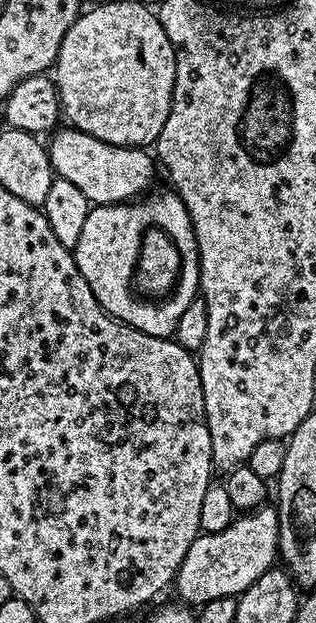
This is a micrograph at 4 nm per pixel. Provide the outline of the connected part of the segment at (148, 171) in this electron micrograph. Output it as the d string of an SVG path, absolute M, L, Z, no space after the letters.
M67 125L56 130L50 136L49 152L51 167L58 178L73 181L81 193L85 193L87 202L92 205L101 203L126 203L140 198L151 187L155 179L157 163L144 148L122 147L101 141L84 131L77 131Z

